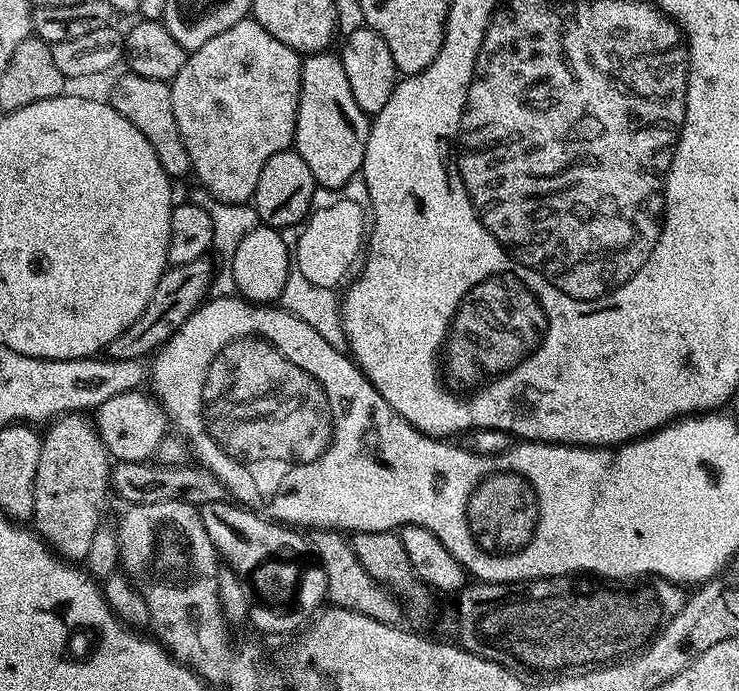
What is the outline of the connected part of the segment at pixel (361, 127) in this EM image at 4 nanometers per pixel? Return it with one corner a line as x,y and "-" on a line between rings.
325,50
303,57
294,151
310,166
310,174
314,174
319,187
344,188
363,169
370,116
354,102
339,55
330,53

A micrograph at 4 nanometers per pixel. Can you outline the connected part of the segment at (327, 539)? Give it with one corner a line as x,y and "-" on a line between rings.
322,528
313,531
310,536
313,552
320,558
322,570
326,570
327,599
335,607
354,610
358,614
366,614
366,618
374,618
378,622
399,625
402,605
384,585
366,574
362,562
354,554
349,537
339,530

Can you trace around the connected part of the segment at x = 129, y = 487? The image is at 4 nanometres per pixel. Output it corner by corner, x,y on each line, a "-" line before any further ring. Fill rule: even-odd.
121,460
113,463
110,488
125,501
125,505
153,504
154,502
174,502
184,500
187,504
213,504
219,500
228,500
230,493
224,483
210,470
201,468
195,463
182,465
162,465
155,462
126,462

